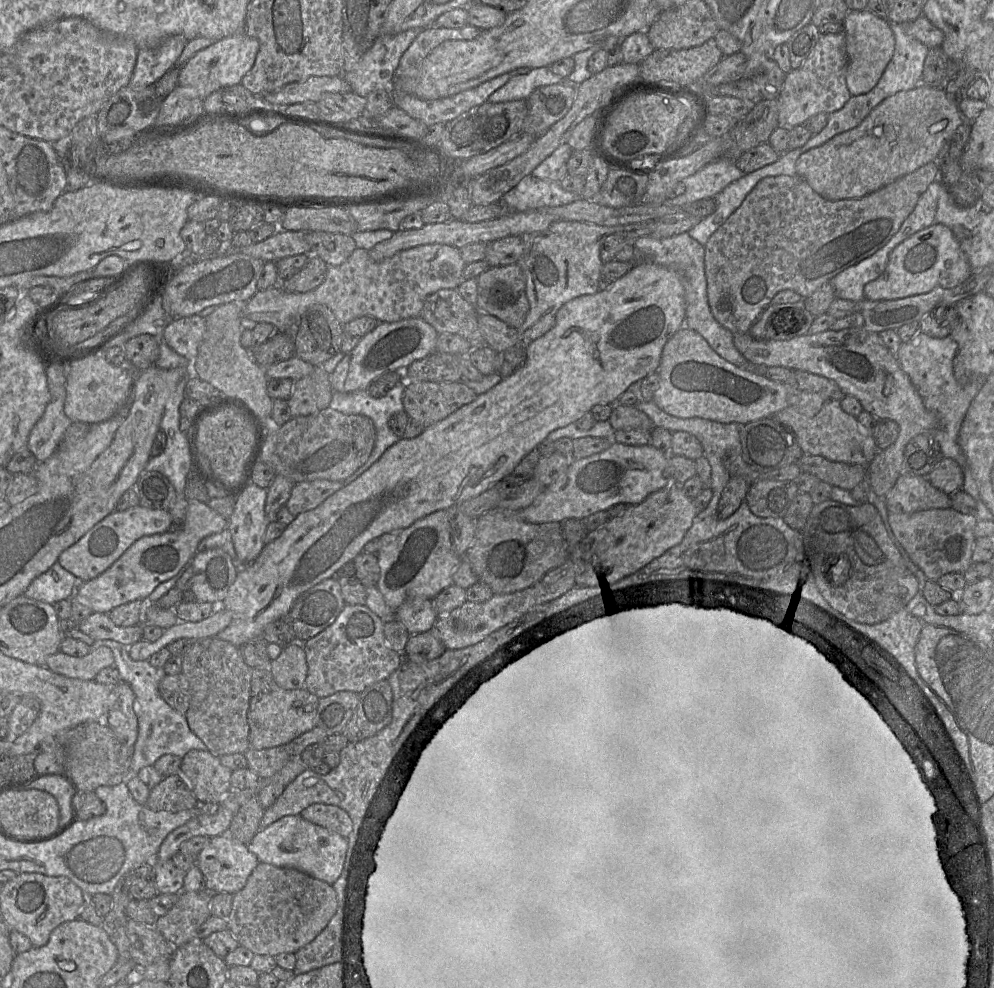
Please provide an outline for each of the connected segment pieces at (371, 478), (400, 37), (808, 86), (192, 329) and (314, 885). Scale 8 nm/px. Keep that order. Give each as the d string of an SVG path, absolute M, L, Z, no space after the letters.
M653 261L636 263L627 274L617 279L606 289L600 290L595 294L582 295L567 302L557 312L556 322L553 328L542 337L528 344L525 362L510 377L504 378L487 392L478 395L472 402L461 406L444 419L425 428L416 437L410 439L401 438L398 440L395 444L387 448L380 458L357 479L328 497L318 507L297 515L285 528L281 536L265 545L253 562L239 570L233 585L222 601L224 608L233 613L233 619L230 625L215 637L230 642L236 647L240 647L248 641L262 637L266 626L275 620L284 619L294 602L302 593L325 579L335 577L335 573L343 565L353 561L357 555L363 553L363 548L367 542L375 538L380 538L385 533L407 528L417 520L438 510L450 510L462 501L474 498L491 486L505 481L506 477L514 470L520 461L532 450L536 449L542 441L547 439L550 432L575 423L583 415L590 412L596 405L618 403L620 396L631 384L636 381L641 381L648 375L657 372L665 344L681 327L685 326L685 318L685 289L680 277L673 269L656 264Z
M410 29L396 35L379 35L357 66L352 71L342 74L342 77L351 86L352 92L366 98L374 90L391 89L392 91L400 59L422 30Z
M844 32L827 33L819 37L814 49L797 68L786 74L778 101L778 127L791 129L802 125L818 113L830 114L841 109L851 98L846 84L848 56Z
M194 314L173 319L164 329L162 340L190 361L195 359L206 330L205 317Z
M259 862L245 886L233 894L228 929L239 945L256 955L296 953L328 925L338 907L333 886L294 869Z

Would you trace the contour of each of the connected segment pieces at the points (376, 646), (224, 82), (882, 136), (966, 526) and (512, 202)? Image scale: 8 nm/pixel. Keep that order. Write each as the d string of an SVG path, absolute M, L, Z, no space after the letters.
M346 604L337 619L304 643L308 672L305 689L323 698L340 691L362 692L366 687L387 679L402 663L402 654L391 649L384 635L384 621L366 605Z
M244 31L217 40L181 66L178 86L195 90L197 97L204 100L215 91L240 84L253 67L258 51L259 41Z
M920 84L913 89L899 91L887 97L874 107L857 127L802 153L795 164L796 174L825 199L832 201L858 199L915 171L926 163L937 161L941 150L964 121L958 103L947 95L943 87Z
M952 508L929 509L913 513L890 512L888 523L912 562L929 581L951 572L964 573L972 563L976 537L974 528L978 520L974 515L962 514Z
M528 175L502 198L511 211L529 211L567 205L582 199L582 196L564 190L560 182Z

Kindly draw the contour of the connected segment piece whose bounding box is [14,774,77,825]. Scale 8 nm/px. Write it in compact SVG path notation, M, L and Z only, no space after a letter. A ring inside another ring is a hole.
M66 775L37 776L33 781L19 784L14 789L14 791L24 790L40 790L54 796L60 811L59 825L67 824L75 819L73 798L77 790Z

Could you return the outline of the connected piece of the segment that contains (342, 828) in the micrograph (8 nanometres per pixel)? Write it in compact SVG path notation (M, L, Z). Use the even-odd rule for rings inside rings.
M312 804L302 810L300 815L305 820L327 828L345 838L352 830L352 821L348 813L334 805Z

